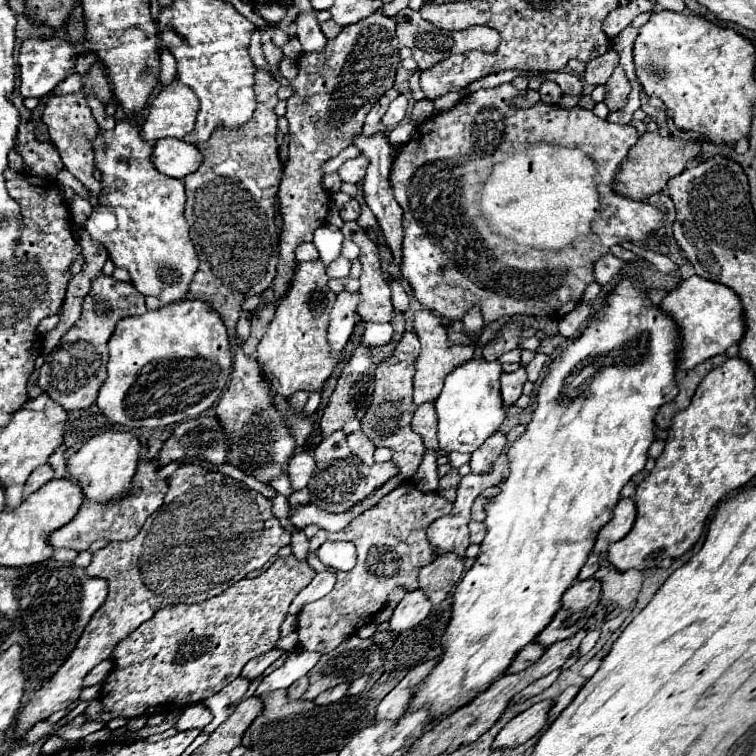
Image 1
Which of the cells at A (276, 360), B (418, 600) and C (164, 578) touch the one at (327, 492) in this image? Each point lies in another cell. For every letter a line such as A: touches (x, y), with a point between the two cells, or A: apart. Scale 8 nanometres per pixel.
A: apart
B: apart
C: apart

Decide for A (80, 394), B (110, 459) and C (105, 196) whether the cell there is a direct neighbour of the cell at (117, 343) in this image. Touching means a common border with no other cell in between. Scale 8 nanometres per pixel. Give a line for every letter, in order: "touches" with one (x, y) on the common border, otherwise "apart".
A: touches (108, 350)
B: touches (123, 427)
C: touches (175, 301)

